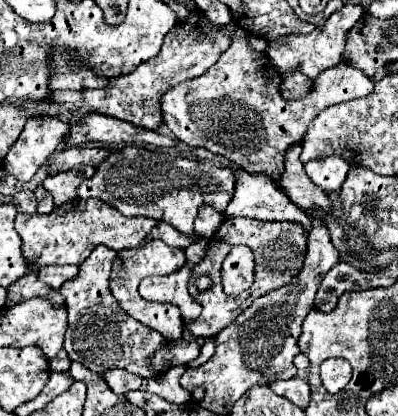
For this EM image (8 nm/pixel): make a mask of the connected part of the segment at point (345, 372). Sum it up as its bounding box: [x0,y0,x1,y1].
[320,359,352,393]

